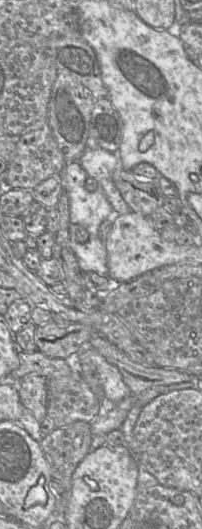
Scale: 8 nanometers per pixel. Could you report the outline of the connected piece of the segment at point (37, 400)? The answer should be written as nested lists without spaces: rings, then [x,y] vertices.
[[[30,373],[16,381],[22,405],[41,423],[47,416],[48,381],[35,373]]]

